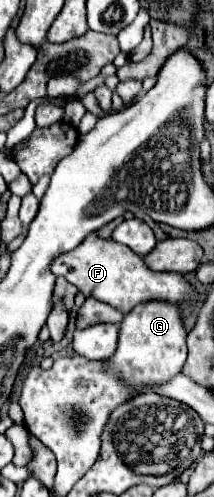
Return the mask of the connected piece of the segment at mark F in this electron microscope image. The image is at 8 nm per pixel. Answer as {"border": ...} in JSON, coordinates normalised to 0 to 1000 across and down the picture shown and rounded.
{"border":[[[453,469],[407,473],[407,481],[388,481],[388,489],[369,497],[350,497],[341,505],[276,513],[276,521],[257,521],[257,529],[238,529],[238,545],[257,553],[304,557],[397,598],[435,598],[481,610],[509,610],[575,630],[603,630],[640,610],[678,610],[706,602],[846,610],[855,602],[911,598],[902,577],[864,565],[855,553],[724,549],[593,493],[537,489],[528,481],[472,481],[472,477],[453,477]]]}

